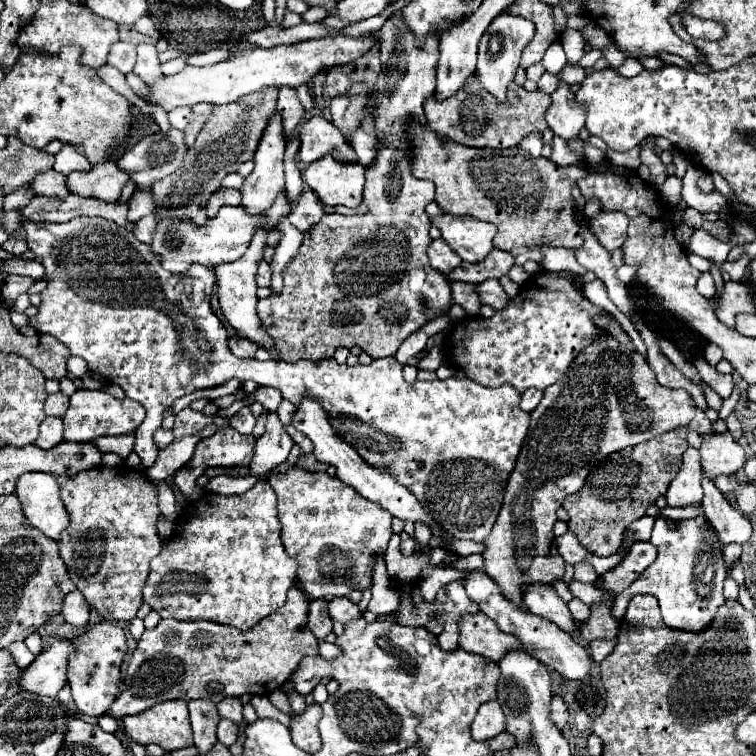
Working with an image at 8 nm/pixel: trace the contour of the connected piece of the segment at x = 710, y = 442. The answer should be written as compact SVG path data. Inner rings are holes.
M730 432L710 434L700 448L700 466L706 478L712 482L720 474L736 474L746 462L746 454L740 444L736 444Z

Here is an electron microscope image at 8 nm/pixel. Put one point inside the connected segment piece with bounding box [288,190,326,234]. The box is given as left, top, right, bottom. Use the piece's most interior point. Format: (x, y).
(307, 211)

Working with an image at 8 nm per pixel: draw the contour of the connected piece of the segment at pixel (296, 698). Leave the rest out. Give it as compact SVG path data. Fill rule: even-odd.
M294 690L286 692L286 696L288 696L288 702L290 702L290 712L294 712L292 716L298 716L300 712L304 712L304 710L306 710L304 696L300 696L300 694L298 694L298 692L294 692Z

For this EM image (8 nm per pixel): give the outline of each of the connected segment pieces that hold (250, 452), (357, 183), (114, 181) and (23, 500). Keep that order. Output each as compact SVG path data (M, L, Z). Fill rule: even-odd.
M222 428L212 438L200 440L194 456L188 462L188 470L182 468L174 474L176 486L184 496L198 500L202 490L196 486L196 478L210 466L248 466L254 456L254 436L242 436L234 428Z
M320 158L306 168L304 182L328 206L342 204L358 208L362 202L364 172L366 168L362 164L342 166L340 162L334 162L334 158Z
M106 162L102 166L94 166L90 174L70 172L66 176L66 188L72 194L84 198L96 198L102 202L116 202L120 198L124 182L130 180L118 170L116 162Z
M28 472L16 480L16 490L24 516L34 528L48 538L60 538L60 532L70 524L70 518L60 500L56 476L44 472Z

